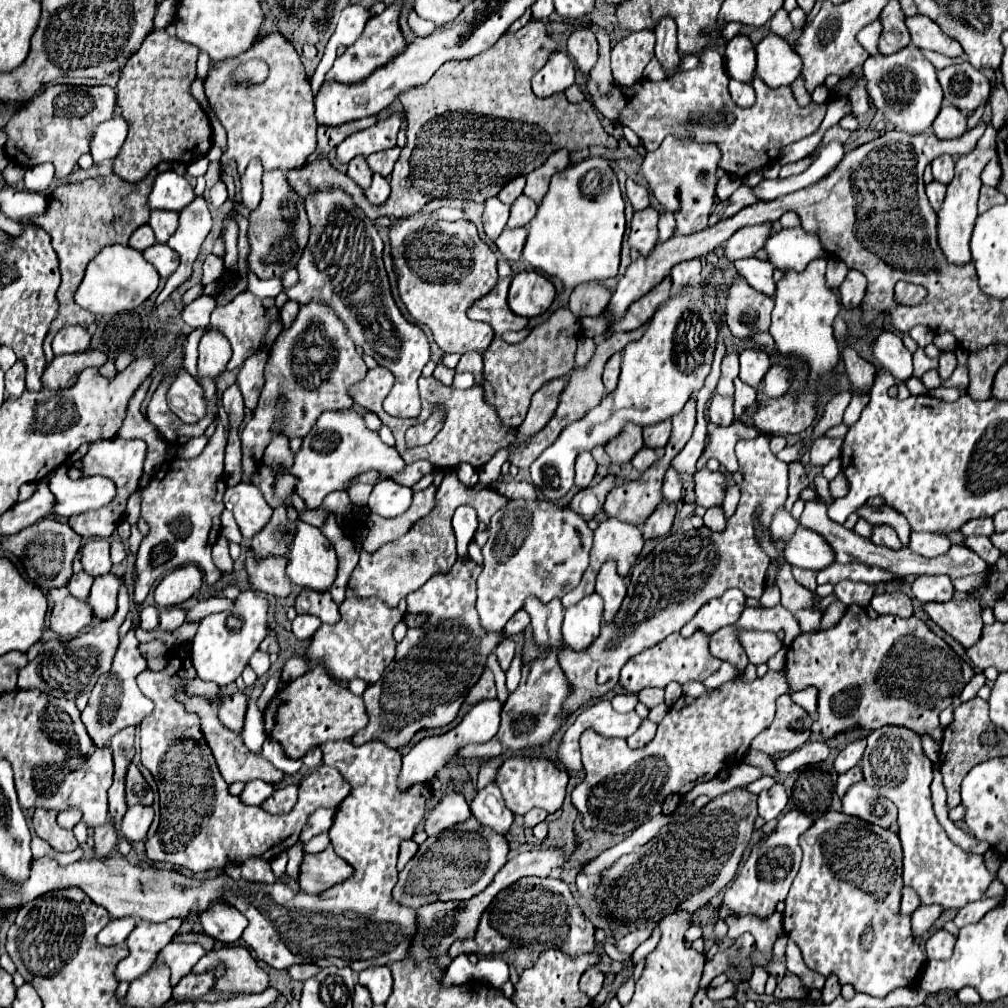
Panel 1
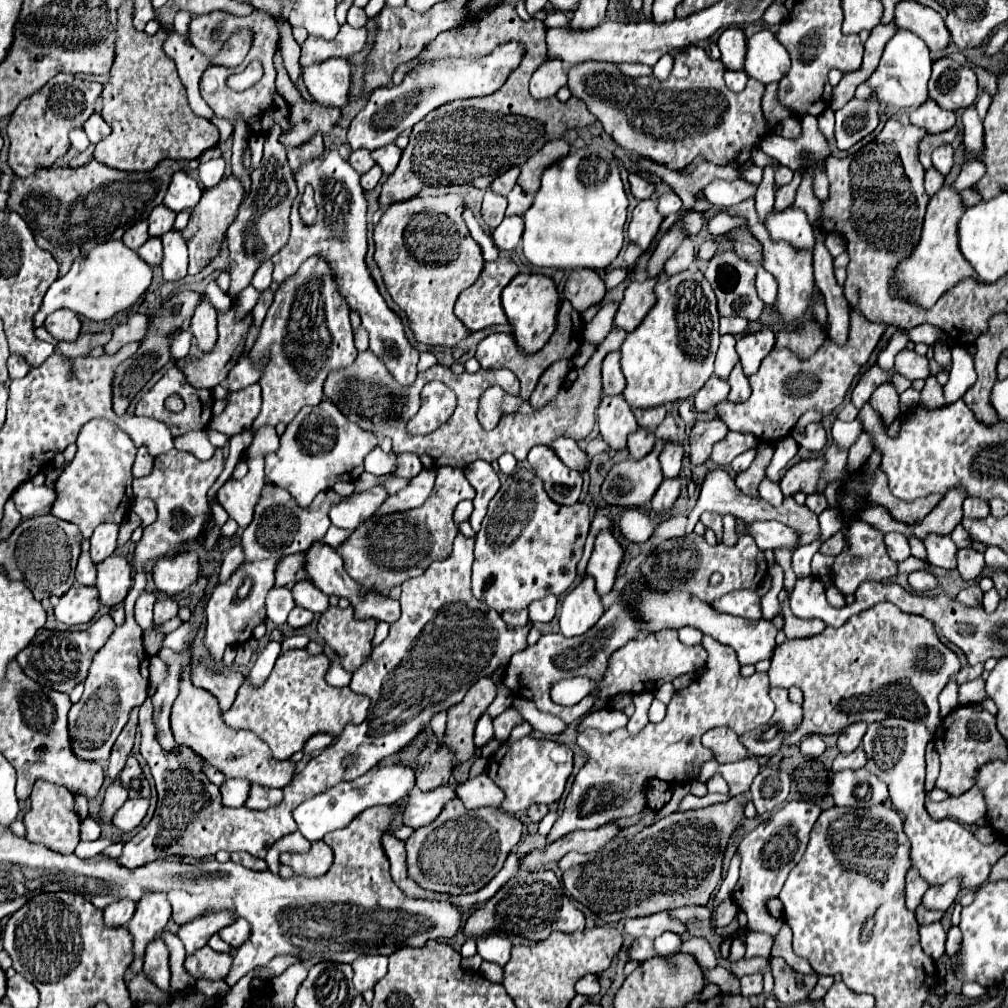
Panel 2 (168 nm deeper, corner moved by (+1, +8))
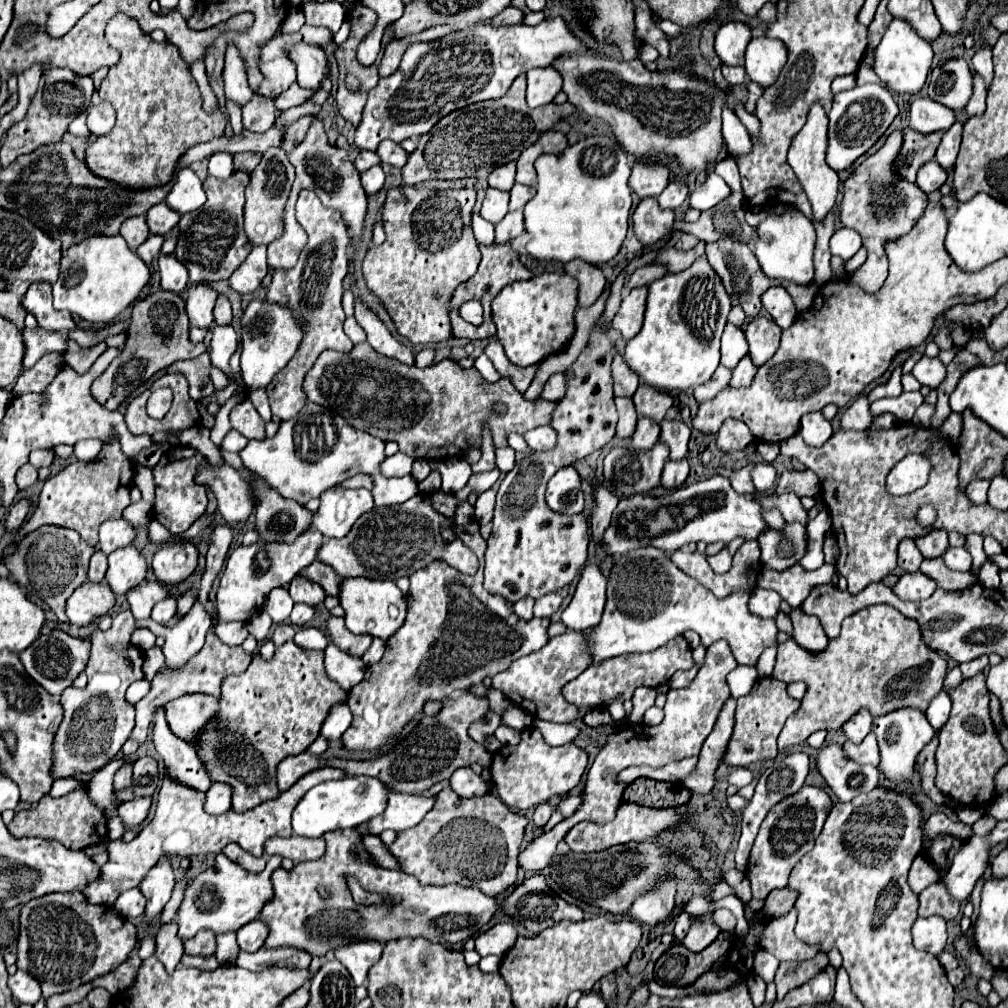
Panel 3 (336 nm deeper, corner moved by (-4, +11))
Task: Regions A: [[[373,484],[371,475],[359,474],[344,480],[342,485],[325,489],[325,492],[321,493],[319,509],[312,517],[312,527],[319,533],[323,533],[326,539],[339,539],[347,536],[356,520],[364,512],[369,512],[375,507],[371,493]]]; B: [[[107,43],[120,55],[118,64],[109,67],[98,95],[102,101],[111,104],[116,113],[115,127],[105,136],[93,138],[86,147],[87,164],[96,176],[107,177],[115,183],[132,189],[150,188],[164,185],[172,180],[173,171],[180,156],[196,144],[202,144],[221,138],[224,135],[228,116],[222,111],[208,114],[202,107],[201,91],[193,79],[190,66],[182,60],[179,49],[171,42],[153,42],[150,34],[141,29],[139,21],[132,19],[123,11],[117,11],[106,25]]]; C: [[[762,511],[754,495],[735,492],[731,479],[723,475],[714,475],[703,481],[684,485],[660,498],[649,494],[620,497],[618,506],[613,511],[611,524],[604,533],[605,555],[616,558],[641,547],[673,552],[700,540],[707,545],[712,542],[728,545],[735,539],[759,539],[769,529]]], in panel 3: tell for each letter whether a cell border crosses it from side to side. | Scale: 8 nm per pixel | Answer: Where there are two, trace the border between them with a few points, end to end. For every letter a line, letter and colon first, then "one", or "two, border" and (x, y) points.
A: two, border (341, 486), (348, 488), (364, 487), (370, 491)
B: one
C: one

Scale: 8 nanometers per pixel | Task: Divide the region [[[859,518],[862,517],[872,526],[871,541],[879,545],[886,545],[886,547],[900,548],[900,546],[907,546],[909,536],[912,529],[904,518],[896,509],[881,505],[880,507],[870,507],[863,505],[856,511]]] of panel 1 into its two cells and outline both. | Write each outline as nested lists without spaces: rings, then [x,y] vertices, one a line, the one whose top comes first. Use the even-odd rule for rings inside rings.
[[[863,505],[856,511],[859,518],[862,517],[870,523],[870,525],[887,524],[897,532],[899,540],[901,540],[902,546],[907,546],[909,536],[912,529],[904,518],[904,515],[900,515],[896,509],[888,507],[887,505],[881,505],[880,507],[870,507],[869,505]]]
[[[887,524],[873,525],[872,526],[871,541],[879,545],[886,545],[886,547],[900,548],[902,546],[899,536],[893,527]]]

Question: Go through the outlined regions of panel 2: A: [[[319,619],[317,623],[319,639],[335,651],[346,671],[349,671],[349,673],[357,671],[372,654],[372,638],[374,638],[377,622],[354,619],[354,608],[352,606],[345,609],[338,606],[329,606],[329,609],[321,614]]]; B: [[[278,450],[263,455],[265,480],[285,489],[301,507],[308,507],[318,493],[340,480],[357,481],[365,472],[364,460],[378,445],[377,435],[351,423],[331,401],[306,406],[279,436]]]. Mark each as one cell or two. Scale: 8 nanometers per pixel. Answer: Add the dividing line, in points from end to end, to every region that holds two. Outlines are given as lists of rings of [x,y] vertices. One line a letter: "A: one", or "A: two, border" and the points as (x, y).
A: one
B: one

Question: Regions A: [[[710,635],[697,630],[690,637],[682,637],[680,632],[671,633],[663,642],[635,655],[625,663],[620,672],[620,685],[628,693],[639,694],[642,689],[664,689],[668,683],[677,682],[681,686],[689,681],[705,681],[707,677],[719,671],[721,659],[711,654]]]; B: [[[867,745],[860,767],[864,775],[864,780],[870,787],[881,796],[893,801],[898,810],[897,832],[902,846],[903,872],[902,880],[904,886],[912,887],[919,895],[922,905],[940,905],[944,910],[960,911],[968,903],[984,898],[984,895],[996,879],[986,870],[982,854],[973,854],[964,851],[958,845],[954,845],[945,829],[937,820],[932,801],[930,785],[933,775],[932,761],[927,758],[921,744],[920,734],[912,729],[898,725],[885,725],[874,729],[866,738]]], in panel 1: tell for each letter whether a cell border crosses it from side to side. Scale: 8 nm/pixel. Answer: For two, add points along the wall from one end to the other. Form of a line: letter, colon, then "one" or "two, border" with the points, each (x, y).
A: one
B: one

